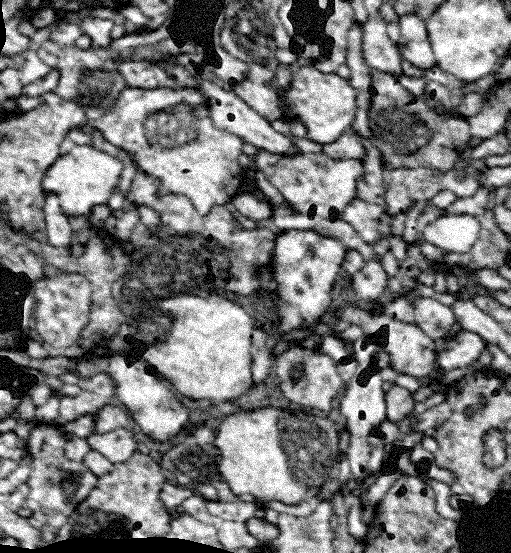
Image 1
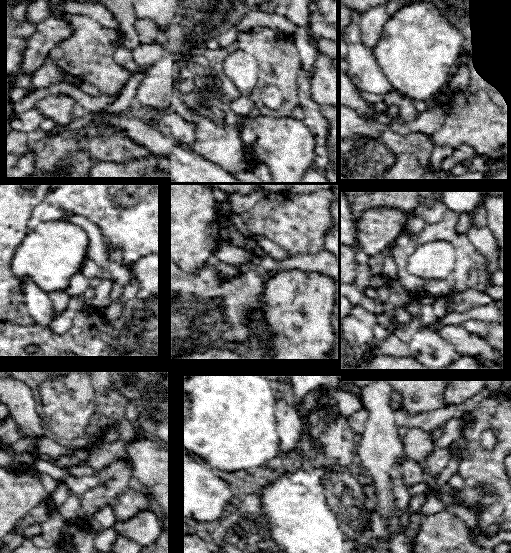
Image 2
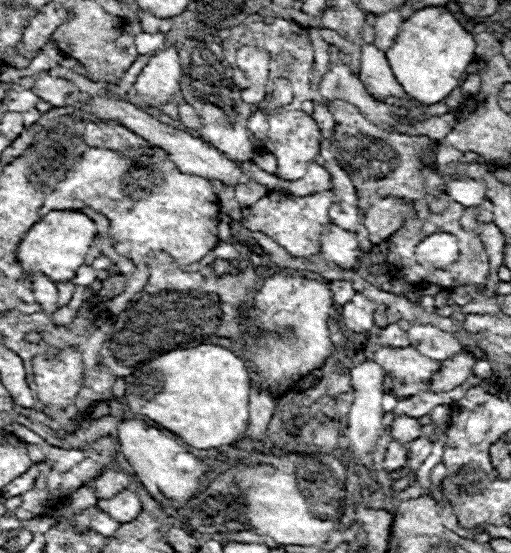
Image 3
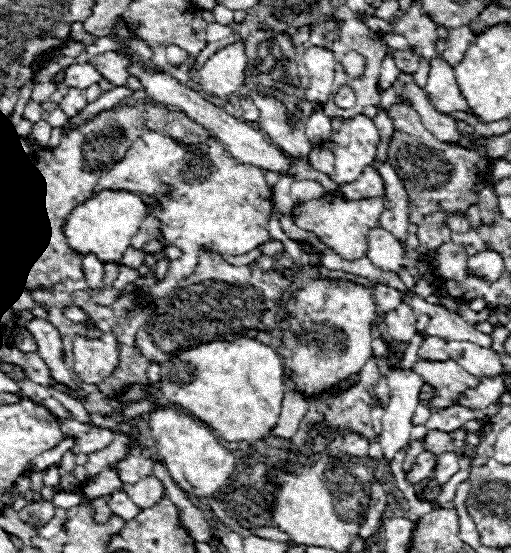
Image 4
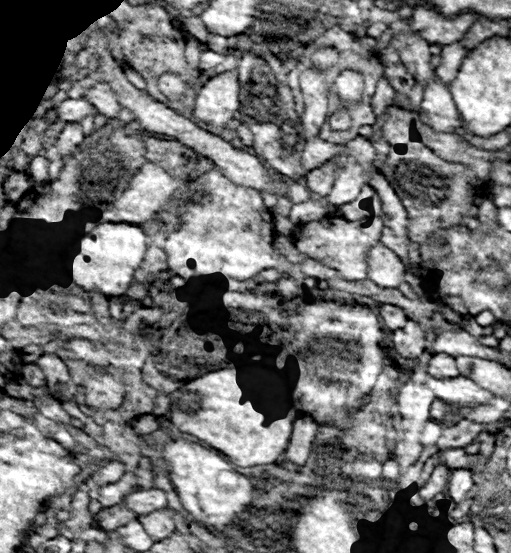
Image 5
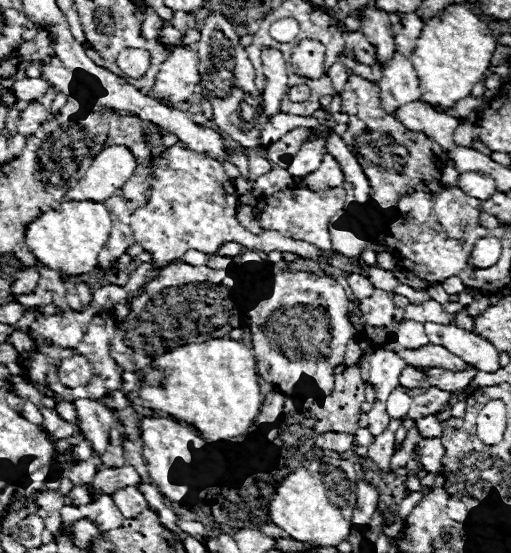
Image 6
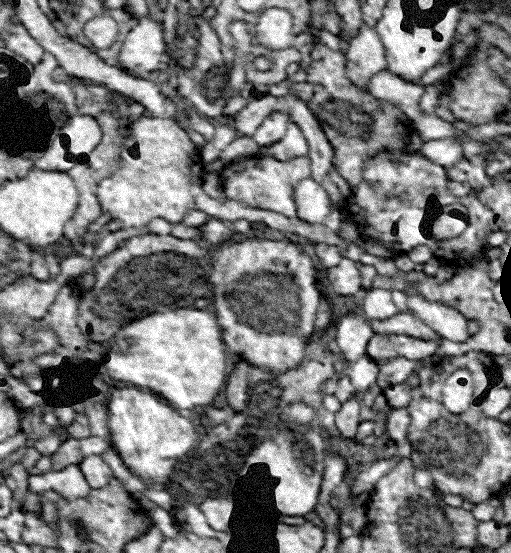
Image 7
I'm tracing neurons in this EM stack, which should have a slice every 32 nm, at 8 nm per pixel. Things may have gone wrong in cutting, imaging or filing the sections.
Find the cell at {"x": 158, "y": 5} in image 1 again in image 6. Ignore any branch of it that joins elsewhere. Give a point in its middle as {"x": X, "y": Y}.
{"x": 112, "y": 22}

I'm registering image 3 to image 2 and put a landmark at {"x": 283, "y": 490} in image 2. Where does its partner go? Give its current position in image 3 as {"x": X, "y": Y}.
{"x": 252, "y": 471}

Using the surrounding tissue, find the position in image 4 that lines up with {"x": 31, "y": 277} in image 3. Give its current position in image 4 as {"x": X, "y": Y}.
{"x": 78, "y": 254}

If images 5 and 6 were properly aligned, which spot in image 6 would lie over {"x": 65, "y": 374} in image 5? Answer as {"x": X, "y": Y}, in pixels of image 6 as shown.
{"x": 34, "y": 353}

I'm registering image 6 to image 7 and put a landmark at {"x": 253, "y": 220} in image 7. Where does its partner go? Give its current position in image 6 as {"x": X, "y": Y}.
{"x": 286, "y": 251}

